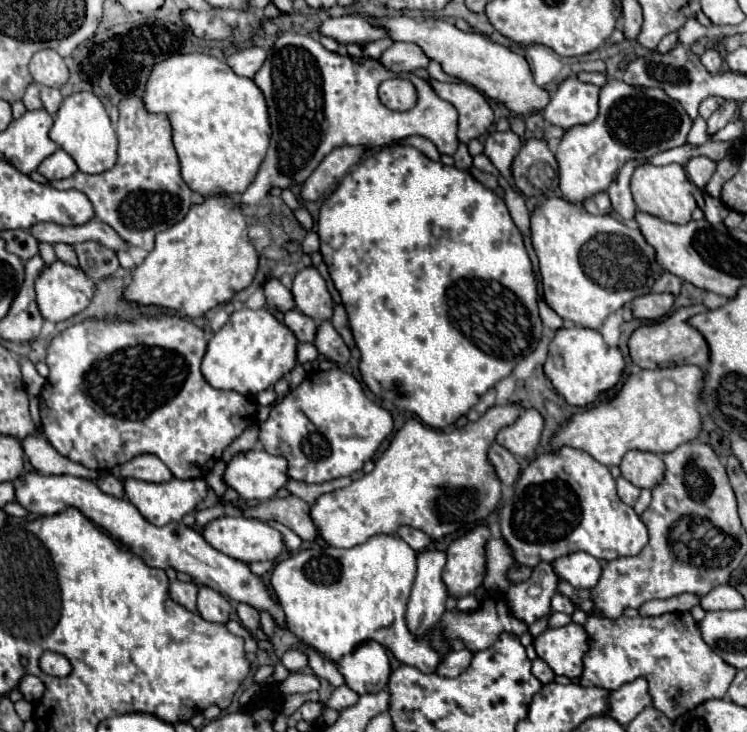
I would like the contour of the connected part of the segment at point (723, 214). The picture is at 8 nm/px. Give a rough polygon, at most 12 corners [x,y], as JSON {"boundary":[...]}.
{"boundary":[[705,198],[705,218],[719,224],[729,208],[721,200]]}

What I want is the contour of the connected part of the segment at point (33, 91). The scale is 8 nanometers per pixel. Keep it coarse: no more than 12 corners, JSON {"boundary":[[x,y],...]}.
{"boundary":[[31,82],[23,102],[27,110],[43,108],[39,100],[39,84]]}

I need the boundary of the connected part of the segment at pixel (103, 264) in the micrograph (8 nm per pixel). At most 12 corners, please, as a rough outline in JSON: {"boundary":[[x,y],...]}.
{"boundary":[[99,242],[75,244],[79,266],[95,280],[119,268],[115,252]]}

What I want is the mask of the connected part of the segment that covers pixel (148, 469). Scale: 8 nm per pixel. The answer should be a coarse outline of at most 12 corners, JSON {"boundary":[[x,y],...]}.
{"boundary":[[153,454],[111,470],[119,478],[169,482],[171,470]]}

